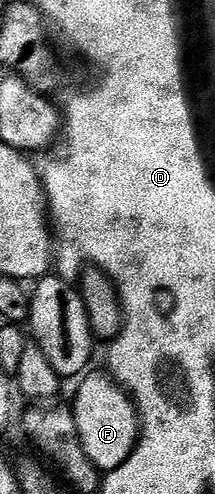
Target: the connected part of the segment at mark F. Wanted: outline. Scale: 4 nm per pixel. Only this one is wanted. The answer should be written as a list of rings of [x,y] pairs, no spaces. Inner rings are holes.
[[[89,373],[83,379],[85,382],[77,388],[76,406],[71,407],[72,414],[76,418],[76,431],[86,456],[96,465],[97,470],[101,472],[117,470],[136,448],[140,437],[140,416],[131,398],[128,397],[128,392],[111,377],[103,373],[91,374]]]

